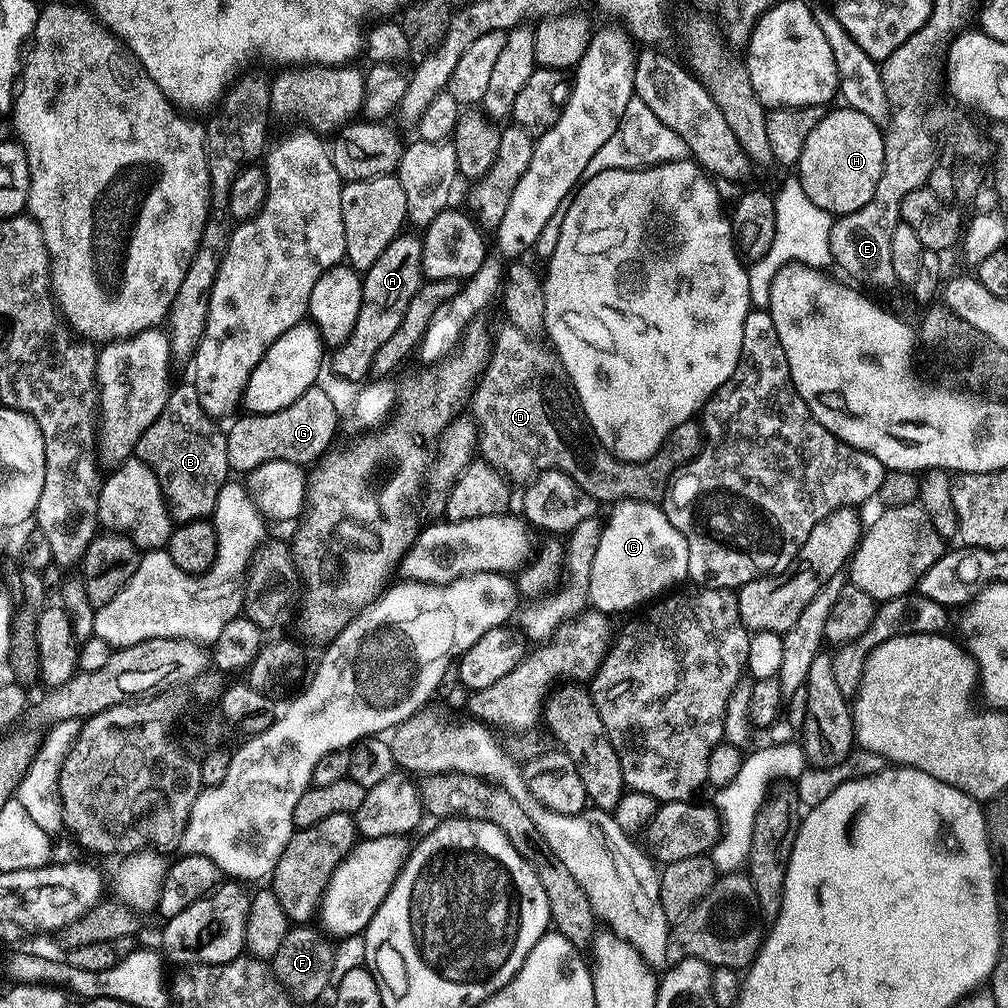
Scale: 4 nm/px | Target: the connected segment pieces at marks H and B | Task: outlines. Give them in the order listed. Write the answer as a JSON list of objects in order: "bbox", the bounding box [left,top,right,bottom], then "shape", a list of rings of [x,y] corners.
[{"bbox":[798,106,884,217],"shape":[[[839,106],[831,112],[825,111],[824,117],[810,130],[810,138],[806,138],[806,146],[802,148],[802,158],[798,165],[798,175],[802,188],[810,197],[814,206],[822,206],[822,210],[831,212],[833,217],[845,216],[870,202],[874,198],[874,190],[878,190],[878,178],[882,178],[884,169],[884,138],[881,125],[875,124],[866,114],[847,106]]]},{"bbox":[135,382,230,524],"shape":[[[185,382],[185,384],[177,383],[172,391],[168,393],[168,401],[162,410],[162,414],[158,414],[158,418],[154,418],[154,422],[142,434],[142,438],[138,438],[135,459],[142,461],[146,466],[150,466],[150,470],[154,470],[154,478],[158,478],[158,482],[162,486],[162,494],[164,501],[168,503],[168,513],[172,515],[176,524],[185,524],[191,520],[202,520],[211,517],[216,511],[216,503],[218,502],[218,494],[222,490],[224,484],[229,483],[230,469],[228,467],[228,455],[226,454],[226,432],[223,427],[219,428],[217,421],[213,417],[206,414],[206,410],[202,410],[202,402],[198,402],[198,390],[195,384]]]}]

